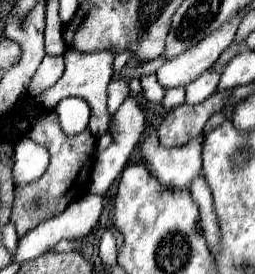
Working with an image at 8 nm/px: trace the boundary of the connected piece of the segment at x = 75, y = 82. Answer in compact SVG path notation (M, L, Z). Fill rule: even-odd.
M67 49L63 57L65 57L65 73L63 73L63 77L51 89L43 91L41 95L29 97L29 101L35 103L37 109L53 109L61 99L79 95L91 107L91 123L89 123L91 133L93 135L105 133L109 129L109 121L111 121L111 115L107 111L107 85L109 85L111 75L113 75L113 59L115 59L115 53L113 51L101 51L101 53L87 55L87 53L79 53L75 49Z

